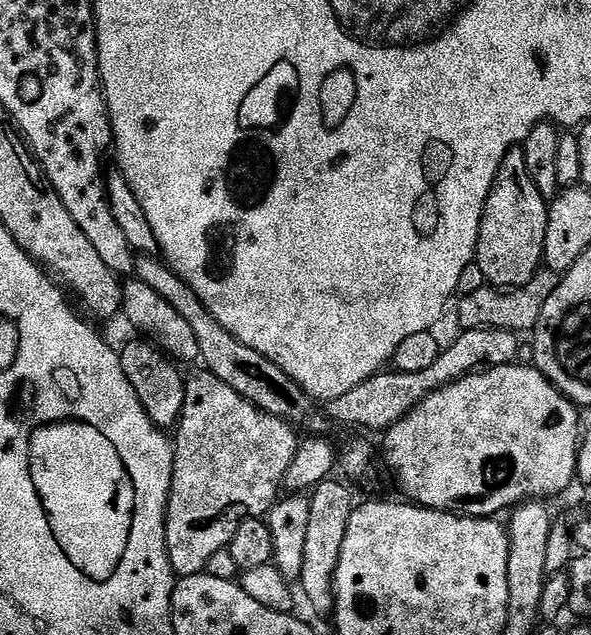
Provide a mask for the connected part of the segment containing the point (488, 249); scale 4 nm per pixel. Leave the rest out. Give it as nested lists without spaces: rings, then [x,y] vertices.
[[[512,147],[502,158],[492,191],[485,202],[484,214],[480,222],[480,234],[477,237],[475,263],[480,266],[486,281],[496,289],[528,287],[544,259],[546,228],[549,223],[548,201],[542,196],[536,184],[526,153],[518,148]]]

